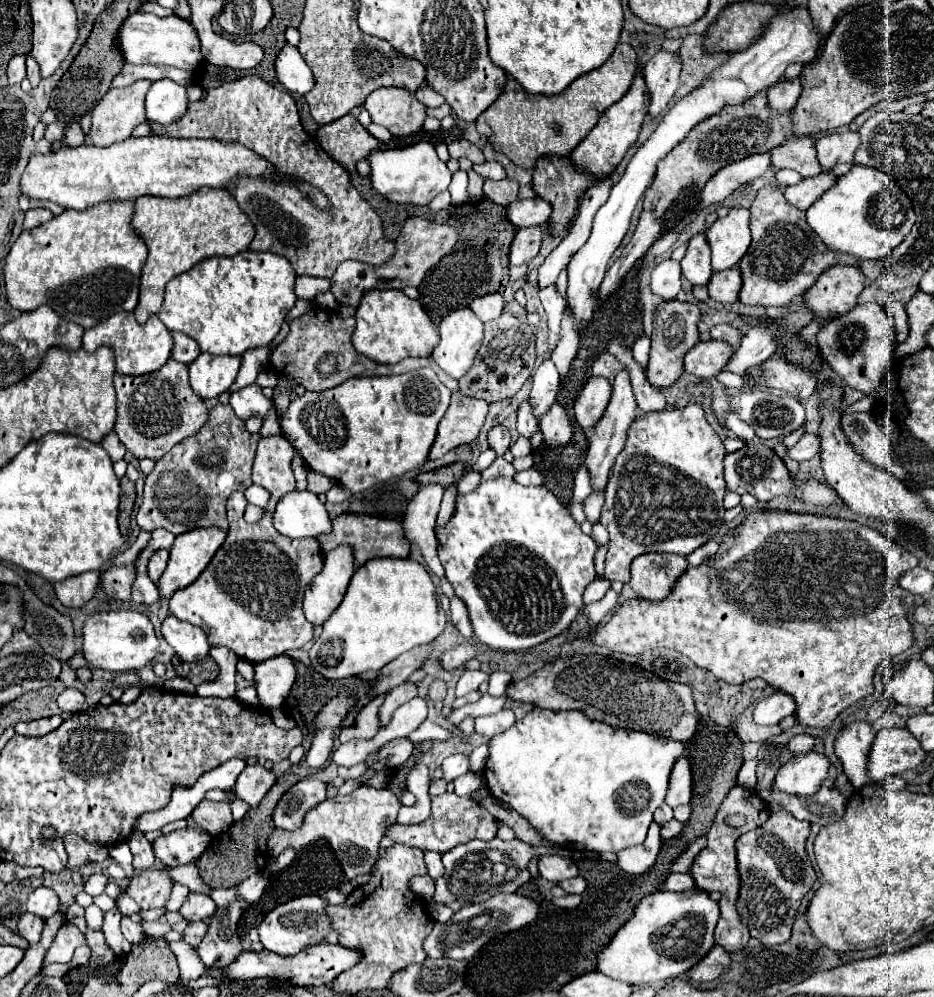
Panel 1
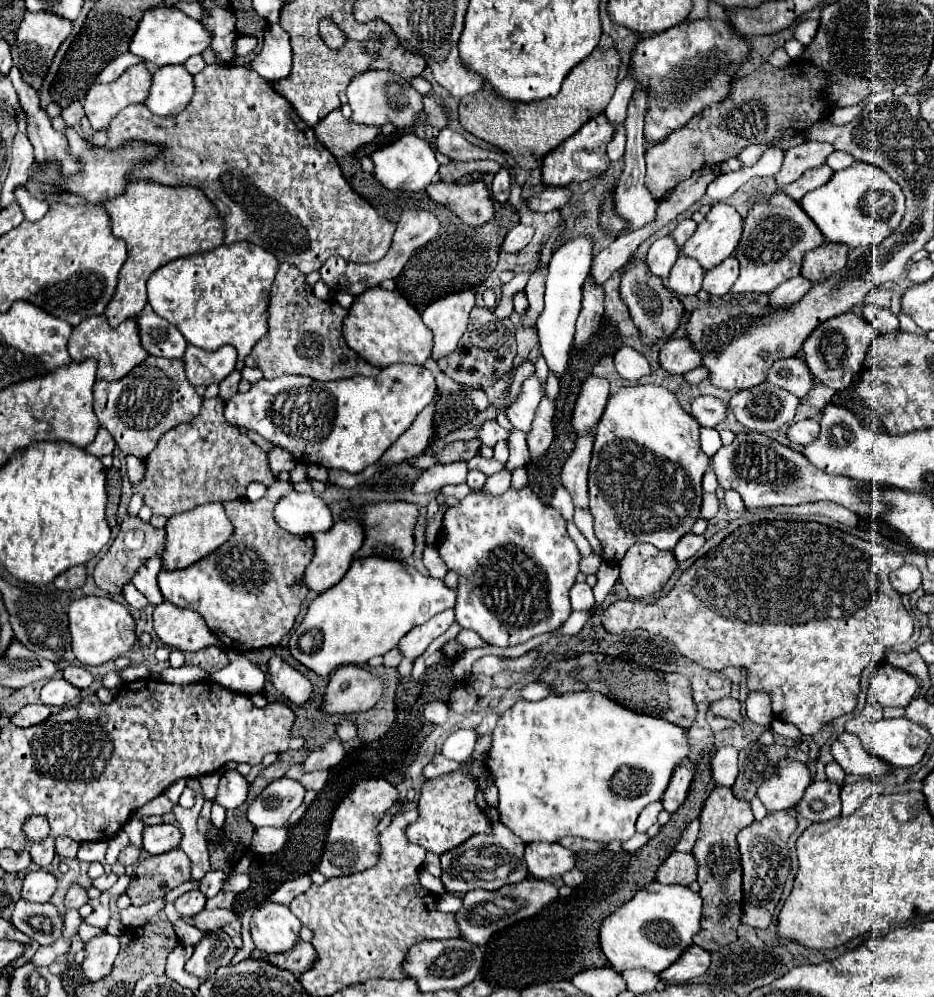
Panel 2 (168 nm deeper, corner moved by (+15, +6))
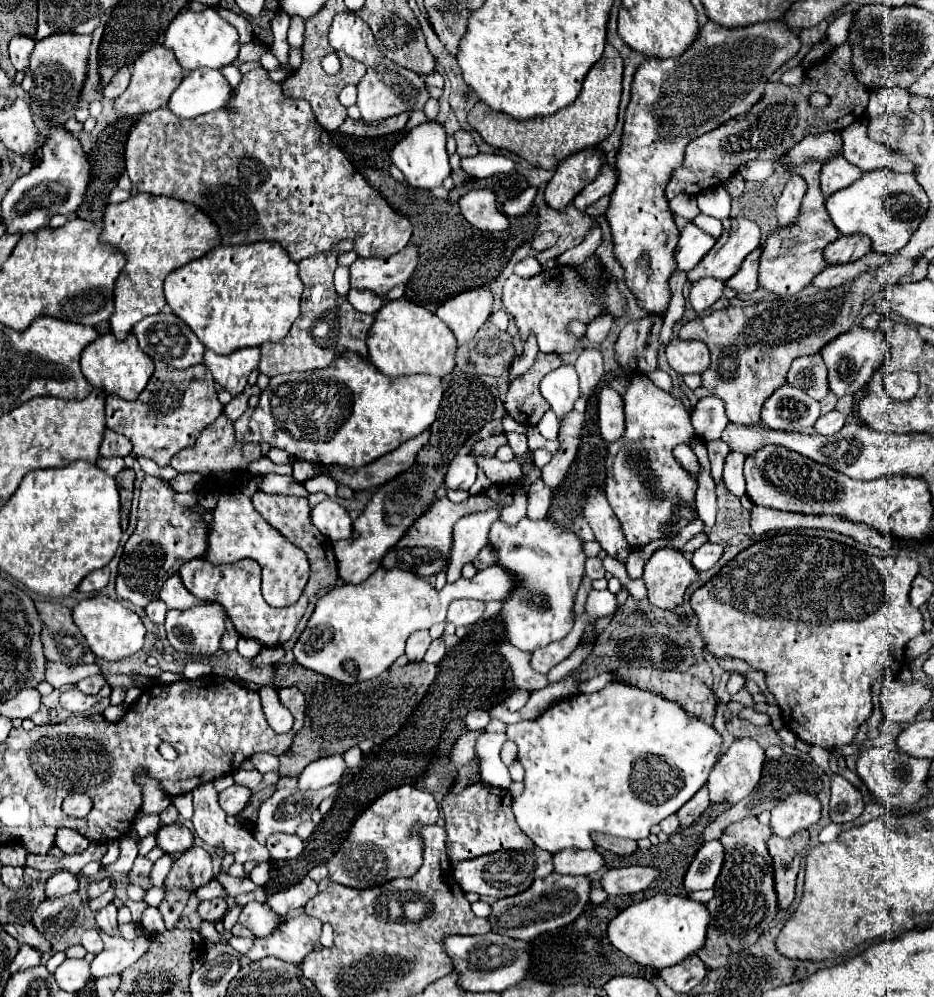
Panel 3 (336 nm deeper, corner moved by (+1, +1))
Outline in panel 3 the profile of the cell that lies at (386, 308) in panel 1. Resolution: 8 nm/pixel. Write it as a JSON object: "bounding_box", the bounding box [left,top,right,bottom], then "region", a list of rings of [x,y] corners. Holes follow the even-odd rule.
{"bounding_box":[366,297,458,379],"region":[[[404,297],[396,301],[386,301],[384,307],[376,313],[376,321],[374,327],[370,329],[366,345],[368,345],[368,359],[372,361],[372,365],[388,377],[422,373],[442,379],[450,375],[456,365],[454,359],[458,343],[448,325],[442,323],[434,313],[426,311],[424,307]]]}

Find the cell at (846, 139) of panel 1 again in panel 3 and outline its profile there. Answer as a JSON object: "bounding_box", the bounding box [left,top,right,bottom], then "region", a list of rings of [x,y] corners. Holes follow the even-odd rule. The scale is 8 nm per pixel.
{"bounding_box":[776,175,806,227],"region":[[[792,175],[792,179],[788,181],[784,193],[778,199],[776,205],[776,219],[778,219],[778,227],[790,227],[798,221],[800,215],[800,203],[802,197],[806,193],[806,183],[800,175]]]}

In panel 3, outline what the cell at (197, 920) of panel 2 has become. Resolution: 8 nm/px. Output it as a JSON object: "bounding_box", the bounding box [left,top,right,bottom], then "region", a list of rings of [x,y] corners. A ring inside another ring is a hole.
{"bounding_box":[238,901,284,937],"region":[[[250,901],[244,905],[238,921],[244,927],[248,927],[254,933],[254,937],[268,937],[282,925],[284,919],[276,911],[272,911],[268,903]]]}

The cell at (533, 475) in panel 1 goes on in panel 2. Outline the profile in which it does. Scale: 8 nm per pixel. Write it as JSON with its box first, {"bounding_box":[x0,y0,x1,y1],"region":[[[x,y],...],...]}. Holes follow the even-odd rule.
{"bounding_box":[484,470,510,494],"region":[[[502,470],[502,472],[492,474],[492,476],[486,480],[486,486],[484,486],[484,490],[486,490],[488,494],[500,494],[500,492],[504,492],[504,490],[508,490],[508,488],[510,488],[510,472],[508,472],[508,470]]]}

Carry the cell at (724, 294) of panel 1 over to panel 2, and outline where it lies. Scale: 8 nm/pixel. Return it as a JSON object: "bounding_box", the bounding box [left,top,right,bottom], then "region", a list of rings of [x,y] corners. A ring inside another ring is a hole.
{"bounding_box":[702,256,738,296],"region":[[[732,256],[704,274],[702,290],[706,290],[712,296],[724,296],[730,292],[736,278],[738,278],[738,260]]]}

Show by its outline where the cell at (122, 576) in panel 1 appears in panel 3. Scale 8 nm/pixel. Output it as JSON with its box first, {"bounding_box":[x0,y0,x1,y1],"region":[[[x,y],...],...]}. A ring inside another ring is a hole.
{"bounding_box":[116,477,210,607],"region":[[[144,477],[140,487],[140,507],[138,507],[138,525],[124,545],[124,555],[118,565],[116,593],[120,599],[146,607],[152,599],[158,597],[164,581],[178,573],[180,565],[194,557],[202,557],[208,547],[210,523],[194,511],[194,507],[184,507],[174,501],[174,489],[168,481],[156,477]]]}

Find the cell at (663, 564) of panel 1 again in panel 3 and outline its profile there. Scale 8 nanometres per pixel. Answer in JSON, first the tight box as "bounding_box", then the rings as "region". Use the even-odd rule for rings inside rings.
{"bounding_box":[644,549,698,609],"region":[[[658,549],[644,565],[648,601],[660,609],[674,609],[682,603],[698,571],[678,549]]]}

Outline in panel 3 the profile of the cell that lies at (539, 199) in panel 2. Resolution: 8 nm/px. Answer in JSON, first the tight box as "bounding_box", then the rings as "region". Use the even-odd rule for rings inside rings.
{"bounding_box":[574,165,618,211],"region":[[[602,165],[600,173],[596,175],[596,179],[582,189],[582,193],[574,199],[574,207],[578,211],[586,211],[586,207],[590,207],[592,203],[596,203],[602,195],[610,195],[616,187],[616,181],[618,181],[618,175],[614,171],[612,165]]]}

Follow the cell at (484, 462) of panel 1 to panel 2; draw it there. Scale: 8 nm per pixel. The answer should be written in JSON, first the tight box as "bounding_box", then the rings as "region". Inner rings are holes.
{"bounding_box":[412,462,468,494],"region":[[[452,462],[452,464],[436,464],[436,466],[430,466],[428,470],[424,470],[416,478],[416,482],[412,486],[412,492],[414,494],[440,492],[440,488],[446,486],[446,484],[464,482],[466,480],[466,472],[468,472],[466,462]]]}

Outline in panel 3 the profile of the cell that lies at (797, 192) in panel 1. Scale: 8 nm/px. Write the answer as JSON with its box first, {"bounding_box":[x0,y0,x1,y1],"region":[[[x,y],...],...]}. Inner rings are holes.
{"bounding_box":[820,155,862,197],"region":[[[842,155],[830,159],[828,163],[822,165],[820,169],[820,189],[822,193],[828,197],[848,185],[852,185],[854,181],[858,181],[862,177],[862,169],[848,163]]]}

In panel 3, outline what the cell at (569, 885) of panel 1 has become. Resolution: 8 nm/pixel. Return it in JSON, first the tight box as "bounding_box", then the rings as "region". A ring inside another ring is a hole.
{"bounding_box":[602,867,660,895],"region":[[[618,867],[602,877],[602,887],[608,895],[630,895],[648,889],[660,875],[658,867]]]}

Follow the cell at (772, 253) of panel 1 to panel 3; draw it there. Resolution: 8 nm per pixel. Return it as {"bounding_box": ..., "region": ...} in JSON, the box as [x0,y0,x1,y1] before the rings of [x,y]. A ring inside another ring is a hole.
{"bounding_box":[758,161,840,297],"region":[[[810,161],[796,169],[796,173],[804,177],[807,184],[806,195],[802,199],[802,215],[794,227],[786,227],[786,231],[774,231],[766,239],[766,245],[764,245],[758,281],[760,281],[760,287],[764,287],[766,291],[772,291],[780,297],[790,297],[790,295],[802,291],[804,287],[808,287],[812,283],[812,279],[820,271],[824,271],[828,267],[822,251],[830,241],[834,241],[840,235],[826,213],[826,207],[824,207],[826,197],[822,195],[820,183],[818,183],[818,171],[824,163]]]}

